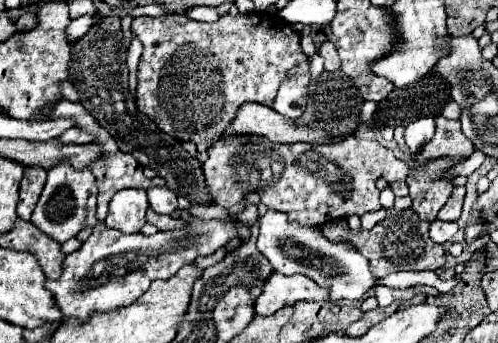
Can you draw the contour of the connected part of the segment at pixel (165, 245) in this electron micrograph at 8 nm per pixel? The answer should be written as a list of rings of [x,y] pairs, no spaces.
[[[245,204],[245,208],[223,220],[189,220],[183,228],[173,228],[167,232],[157,232],[153,236],[123,234],[111,230],[99,220],[93,228],[93,234],[83,242],[83,246],[65,258],[63,274],[59,280],[47,280],[45,288],[55,294],[57,306],[63,312],[63,318],[85,320],[91,312],[109,312],[121,306],[131,304],[141,294],[147,292],[153,280],[169,280],[185,264],[195,262],[199,256],[209,256],[219,248],[227,246],[233,238],[241,238],[237,224],[251,228],[259,220],[255,204]]]

